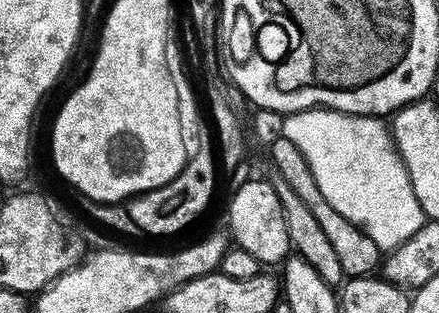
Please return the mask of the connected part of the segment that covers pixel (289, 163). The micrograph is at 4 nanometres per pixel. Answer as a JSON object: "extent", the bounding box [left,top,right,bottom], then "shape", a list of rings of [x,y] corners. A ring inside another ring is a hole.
{"extent":[270,138,382,280],"shape":[[[282,138],[272,146],[270,155],[272,155],[274,171],[281,174],[294,192],[302,197],[306,207],[310,209],[311,213],[314,213],[315,220],[322,225],[327,240],[330,241],[330,245],[334,245],[334,249],[338,252],[345,276],[349,280],[375,276],[382,267],[380,247],[374,245],[374,241],[370,241],[370,237],[361,227],[346,221],[346,217],[342,217],[342,213],[338,213],[338,209],[334,209],[334,205],[330,205],[330,201],[326,201],[326,197],[322,197],[322,189],[318,189],[318,181],[314,181],[314,173],[310,173],[310,165],[306,161],[306,157],[302,157],[298,145],[294,145],[294,141]]]}

